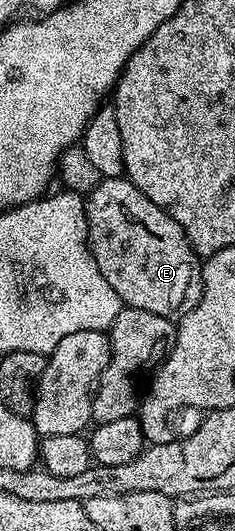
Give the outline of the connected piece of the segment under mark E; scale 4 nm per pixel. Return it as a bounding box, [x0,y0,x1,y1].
[86,177,203,320]

